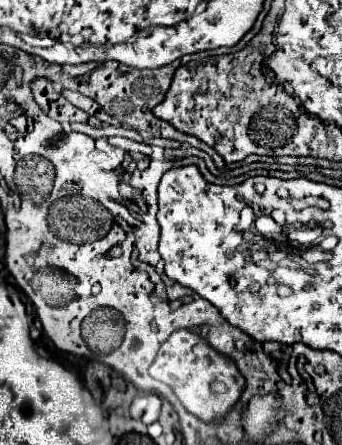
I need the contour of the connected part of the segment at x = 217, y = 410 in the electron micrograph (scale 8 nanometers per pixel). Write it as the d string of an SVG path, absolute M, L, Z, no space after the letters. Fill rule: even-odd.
M188 329L174 331L162 343L154 363L150 365L150 375L154 379L170 385L172 391L176 393L176 397L180 399L180 403L184 405L184 409L206 423L220 423L228 415L228 411L238 403L238 399L244 391L244 385L246 385L242 373L236 369L236 363L232 359L228 359L220 351L212 349L212 345L206 339L202 339L198 333L188 331ZM212 381L226 383L228 391L220 393L220 395L212 393L210 391Z

